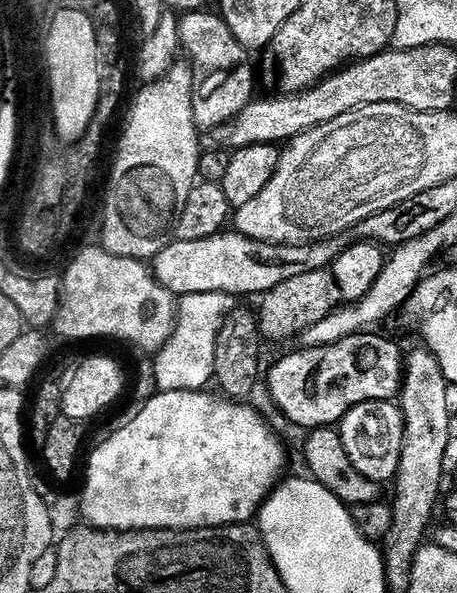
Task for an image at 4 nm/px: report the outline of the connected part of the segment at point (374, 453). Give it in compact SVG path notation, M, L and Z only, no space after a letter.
M379 399L352 407L340 420L338 430L346 453L350 453L350 461L354 461L354 469L362 477L370 477L370 481L381 485L387 484L387 479L395 480L404 440L404 412L395 402Z

